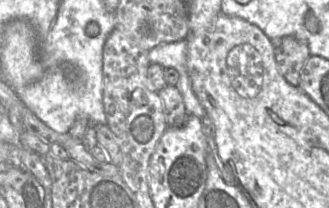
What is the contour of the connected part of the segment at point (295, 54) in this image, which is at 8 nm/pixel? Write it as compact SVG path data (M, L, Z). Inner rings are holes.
M292 36L273 40L280 73L293 86L299 86L302 69L311 56L307 44Z

